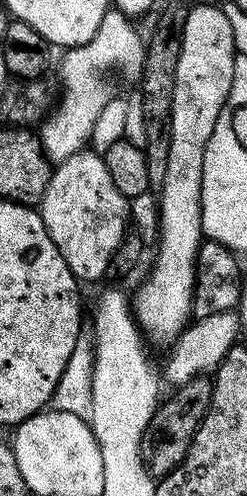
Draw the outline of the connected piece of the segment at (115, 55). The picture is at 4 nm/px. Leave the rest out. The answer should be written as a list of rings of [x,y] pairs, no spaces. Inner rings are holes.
[[[124,16],[113,17],[110,24],[105,24],[98,28],[98,32],[87,42],[81,46],[69,49],[68,54],[60,62],[60,82],[64,85],[64,95],[58,98],[58,114],[60,110],[60,119],[56,122],[56,130],[60,133],[60,142],[64,146],[68,146],[71,142],[76,142],[80,138],[80,134],[88,134],[92,130],[92,125],[96,131],[92,134],[91,149],[95,153],[103,154],[106,149],[116,142],[121,141],[125,137],[125,130],[128,126],[128,104],[120,98],[112,98],[112,90],[108,87],[108,82],[104,79],[104,73],[112,70],[117,66],[120,70],[132,76],[139,76],[144,70],[144,56],[146,53],[145,39],[140,39],[140,34],[131,26],[129,19]]]

